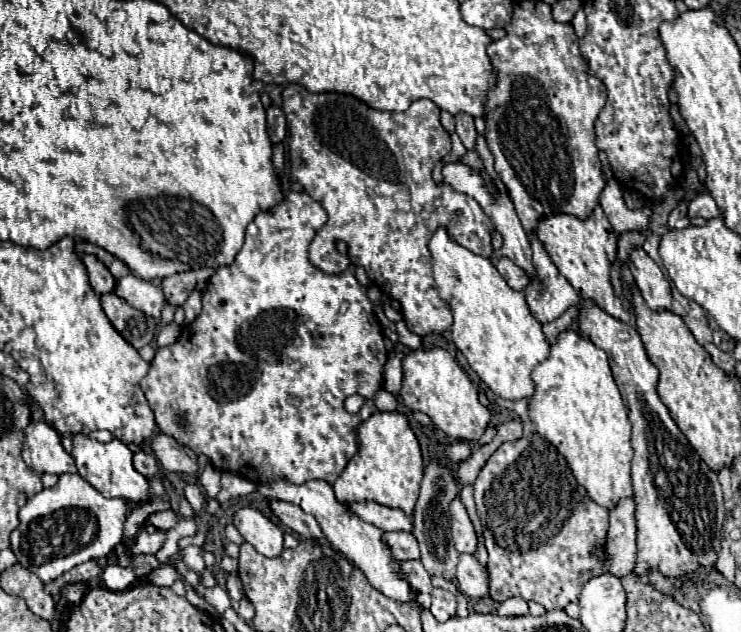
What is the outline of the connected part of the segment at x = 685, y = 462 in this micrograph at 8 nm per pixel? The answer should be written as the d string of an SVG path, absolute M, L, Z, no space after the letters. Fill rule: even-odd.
M581 298L575 308L579 312L579 334L607 352L613 378L619 386L629 420L633 424L635 456L631 464L631 478L637 504L635 518L639 550L633 572L647 576L651 570L657 570L665 578L693 580L695 570L715 568L721 548L725 510L717 474L709 470L709 466L691 448L683 432L673 422L667 406L661 402L657 394L659 370L649 360L635 324L625 324L609 316L591 298ZM626 334L629 334L629 340ZM681 482L687 482L687 492L681 498L683 508L679 508L673 500Z

